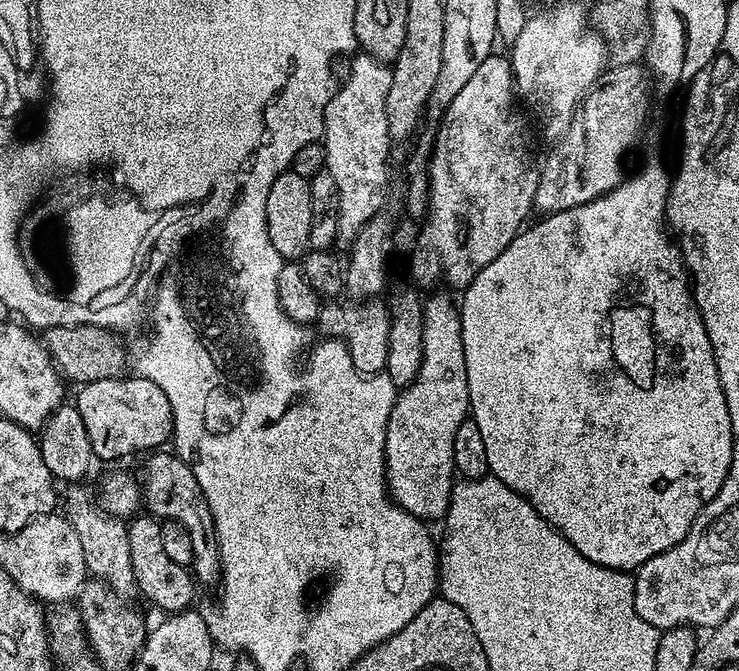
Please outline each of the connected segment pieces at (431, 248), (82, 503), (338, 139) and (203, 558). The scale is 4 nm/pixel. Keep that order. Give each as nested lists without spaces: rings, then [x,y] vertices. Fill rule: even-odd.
[[[490,55],[486,58],[486,62],[482,62],[482,66],[478,66],[477,72],[466,81],[466,86],[462,86],[462,91],[454,98],[454,102],[450,102],[450,106],[439,121],[439,124],[441,123],[440,129],[437,130],[436,136],[434,135],[434,147],[430,163],[427,165],[428,210],[426,219],[423,221],[423,223],[425,222],[424,229],[421,230],[420,237],[416,240],[416,249],[412,252],[412,276],[420,284],[432,284],[441,276],[452,288],[457,288],[457,290],[467,288],[470,282],[474,282],[478,273],[486,266],[490,266],[490,262],[494,262],[494,258],[498,258],[498,254],[502,254],[502,250],[506,250],[506,246],[510,246],[513,238],[520,235],[525,227],[524,219],[530,214],[533,215],[534,194],[538,190],[540,168],[532,161],[532,148],[528,145],[528,132],[524,129],[524,124],[520,121],[515,106],[512,105],[512,96],[514,100],[511,59],[507,55]]]
[[[72,486],[68,497],[63,497],[62,508],[68,520],[78,530],[78,542],[82,542],[82,558],[86,558],[89,573],[95,579],[104,581],[117,593],[133,591],[136,588],[134,570],[130,566],[130,538],[128,537],[128,524],[123,519],[111,516],[100,507],[97,497],[92,496],[84,486]]]
[[[367,54],[353,55],[352,65],[348,68],[348,77],[344,85],[333,91],[324,115],[324,163],[326,171],[334,174],[334,182],[340,191],[340,213],[338,214],[338,240],[342,245],[351,245],[359,234],[360,228],[374,217],[381,215],[384,199],[388,196],[388,151],[394,147],[394,141],[386,120],[386,94],[390,94],[392,81],[391,67],[385,61]]]
[[[172,450],[153,451],[145,460],[148,461],[144,464],[144,476],[142,475],[143,507],[157,520],[173,520],[187,530],[190,542],[194,542],[194,559],[190,571],[197,585],[215,585],[220,578],[218,534],[214,526],[214,514],[210,514],[210,504],[202,494],[202,486],[198,486],[198,478],[194,478],[194,470],[190,470],[187,460],[183,460]]]

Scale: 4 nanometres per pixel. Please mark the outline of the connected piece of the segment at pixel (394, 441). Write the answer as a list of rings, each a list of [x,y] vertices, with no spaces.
[[[432,296],[423,301],[422,366],[416,381],[397,395],[396,405],[386,426],[384,477],[388,479],[388,495],[402,510],[425,522],[439,521],[448,512],[454,477],[454,436],[464,420],[469,419],[468,383],[466,382],[466,350],[462,350],[462,322],[457,301],[448,296]]]

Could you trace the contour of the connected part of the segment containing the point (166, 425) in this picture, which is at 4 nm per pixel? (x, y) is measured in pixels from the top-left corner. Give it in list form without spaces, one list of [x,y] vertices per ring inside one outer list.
[[[132,374],[127,378],[99,380],[83,385],[77,392],[80,393],[74,397],[74,403],[78,414],[82,414],[82,422],[86,422],[86,434],[90,434],[92,454],[97,461],[116,460],[131,452],[148,454],[169,443],[172,434],[170,402],[146,377]]]

